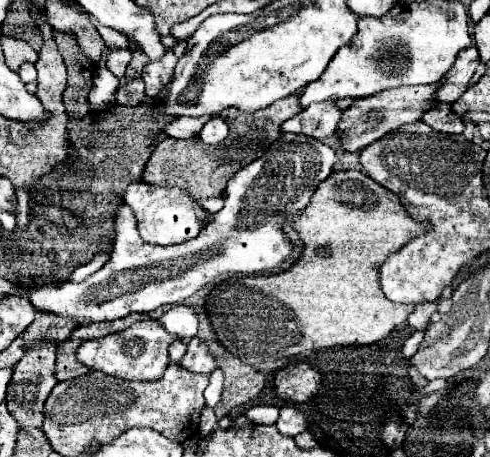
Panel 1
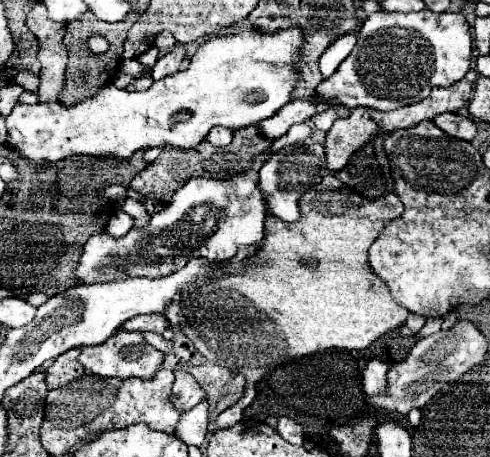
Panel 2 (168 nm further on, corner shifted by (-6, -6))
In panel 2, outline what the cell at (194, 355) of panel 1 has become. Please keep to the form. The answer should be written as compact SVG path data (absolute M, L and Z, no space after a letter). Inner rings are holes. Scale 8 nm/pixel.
M176 374L170 398L176 410L188 412L204 398L204 390L198 386L198 382L190 374Z

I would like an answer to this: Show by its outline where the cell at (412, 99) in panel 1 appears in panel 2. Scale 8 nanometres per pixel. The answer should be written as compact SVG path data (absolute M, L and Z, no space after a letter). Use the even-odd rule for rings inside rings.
M356 108L348 118L338 118L334 126L326 134L326 166L332 172L338 172L346 166L348 158L364 146L364 142L376 140L380 130L376 130L376 122L368 118L366 108Z

